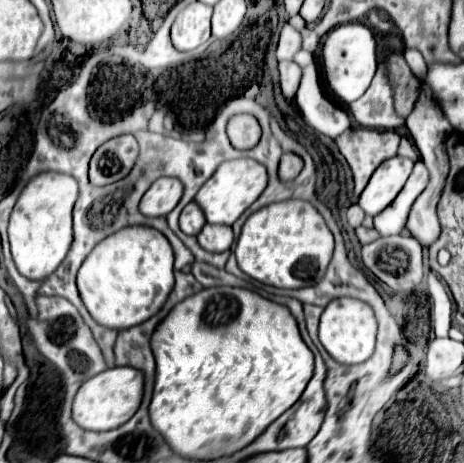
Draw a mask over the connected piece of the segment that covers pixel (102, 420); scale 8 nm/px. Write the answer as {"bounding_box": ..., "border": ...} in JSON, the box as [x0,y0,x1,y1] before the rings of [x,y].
{"bounding_box":[73,367,145,431],"border":[[[133,367],[107,369],[81,385],[81,389],[73,401],[73,419],[77,421],[77,425],[81,425],[83,429],[89,429],[89,431],[115,429],[121,423],[129,421],[133,417],[133,413],[139,409],[141,399],[143,399],[143,385],[145,385],[143,373]]]}

